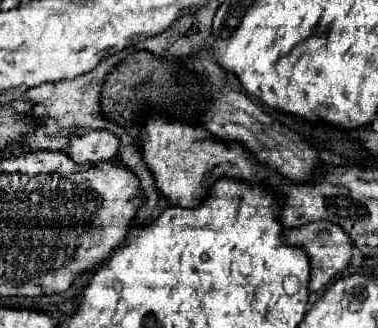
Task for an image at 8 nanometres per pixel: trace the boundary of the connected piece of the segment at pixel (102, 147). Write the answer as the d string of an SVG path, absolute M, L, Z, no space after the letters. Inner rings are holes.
M79 128L69 136L69 146L65 154L73 156L77 164L115 160L119 152L119 138L107 130L87 130Z

